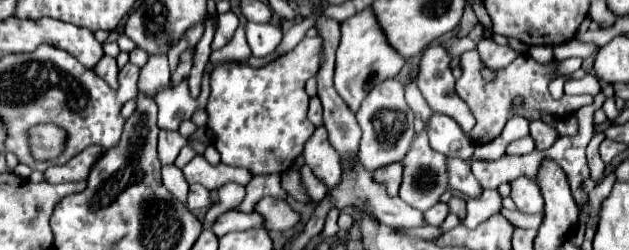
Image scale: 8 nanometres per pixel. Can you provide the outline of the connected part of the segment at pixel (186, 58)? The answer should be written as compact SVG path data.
M191 51L191 53L183 53L183 57L181 57L181 61L179 61L179 69L175 69L175 73L171 73L171 85L179 83L183 77L189 75L191 63L193 63L193 51Z

